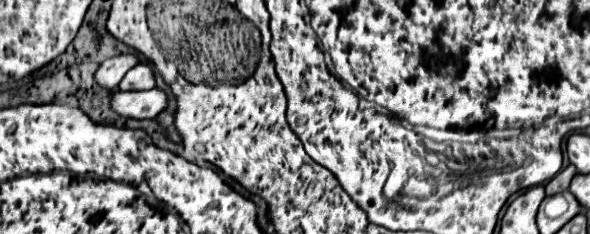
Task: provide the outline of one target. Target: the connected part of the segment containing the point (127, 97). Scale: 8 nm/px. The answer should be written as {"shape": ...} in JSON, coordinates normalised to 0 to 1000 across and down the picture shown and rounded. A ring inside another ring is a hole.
{"shape":[[[275,380],[258,389],[197,389],[190,466],[207,500],[261,509],[285,457],[285,406]]]}

